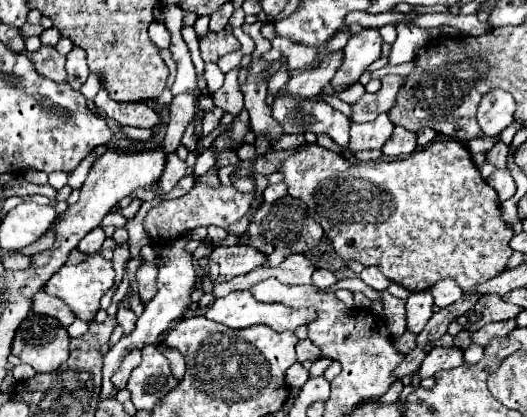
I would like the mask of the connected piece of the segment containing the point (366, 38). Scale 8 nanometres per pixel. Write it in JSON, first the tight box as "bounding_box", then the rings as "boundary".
{"bounding_box":[332,27,382,87],"boundary":[[[368,27],[354,35],[348,45],[344,47],[344,63],[338,69],[338,73],[332,79],[332,85],[338,87],[348,81],[358,81],[358,77],[366,71],[370,63],[380,59],[382,55],[382,37],[378,33],[378,27]]]}

